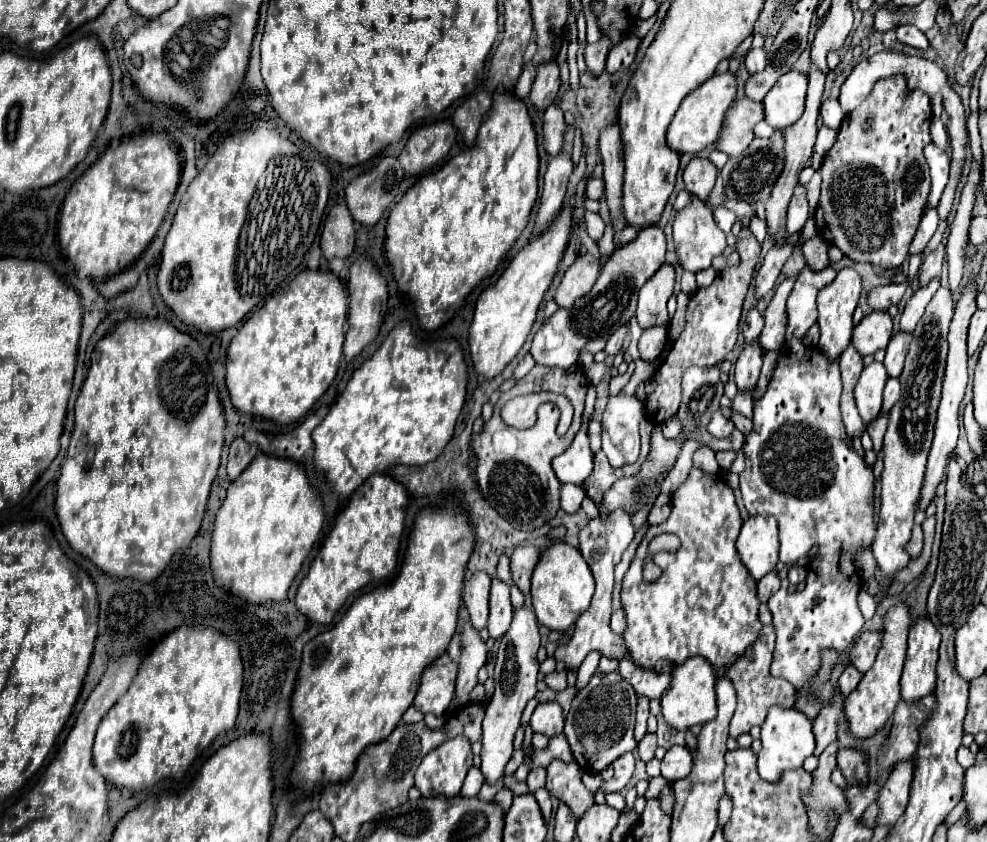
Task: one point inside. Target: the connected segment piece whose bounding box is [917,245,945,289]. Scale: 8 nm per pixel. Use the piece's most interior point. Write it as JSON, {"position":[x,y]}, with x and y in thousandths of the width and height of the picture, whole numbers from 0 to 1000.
{"position":[943,317]}

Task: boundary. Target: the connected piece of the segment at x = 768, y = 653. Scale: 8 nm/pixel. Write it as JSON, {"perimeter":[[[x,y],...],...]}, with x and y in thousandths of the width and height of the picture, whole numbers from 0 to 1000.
{"perimeter":[[[775,742],[763,766],[757,768],[757,773],[737,792],[737,804],[743,806],[743,814],[747,818],[747,844],[741,854],[741,875],[749,875],[751,871],[757,871],[763,861],[773,861],[773,852],[777,849],[779,840],[789,835],[793,840],[805,837],[805,816],[797,811],[795,806],[787,806],[779,799],[779,790],[783,783],[783,768],[785,768],[785,752],[781,742]]]}

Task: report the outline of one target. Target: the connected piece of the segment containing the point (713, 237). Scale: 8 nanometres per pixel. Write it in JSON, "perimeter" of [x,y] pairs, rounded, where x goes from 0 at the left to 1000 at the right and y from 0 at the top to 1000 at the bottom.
{"perimeter":[[[700,234],[698,243],[684,255],[682,286],[684,286],[684,298],[686,298],[686,308],[690,317],[702,324],[720,317],[722,305],[726,305],[735,296],[735,277],[724,267],[722,251],[710,236],[704,236],[704,234]]]}

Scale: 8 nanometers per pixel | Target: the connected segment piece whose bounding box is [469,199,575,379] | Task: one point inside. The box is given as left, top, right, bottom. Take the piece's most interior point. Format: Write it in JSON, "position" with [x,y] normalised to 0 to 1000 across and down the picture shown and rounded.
{"position":[512,371]}

